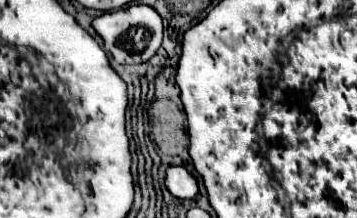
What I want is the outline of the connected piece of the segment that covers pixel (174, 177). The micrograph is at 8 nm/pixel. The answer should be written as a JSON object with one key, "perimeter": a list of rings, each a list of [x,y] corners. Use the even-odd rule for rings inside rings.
{"perimeter":[[[168,167],[164,185],[176,199],[194,199],[198,193],[196,177],[184,167]]]}

